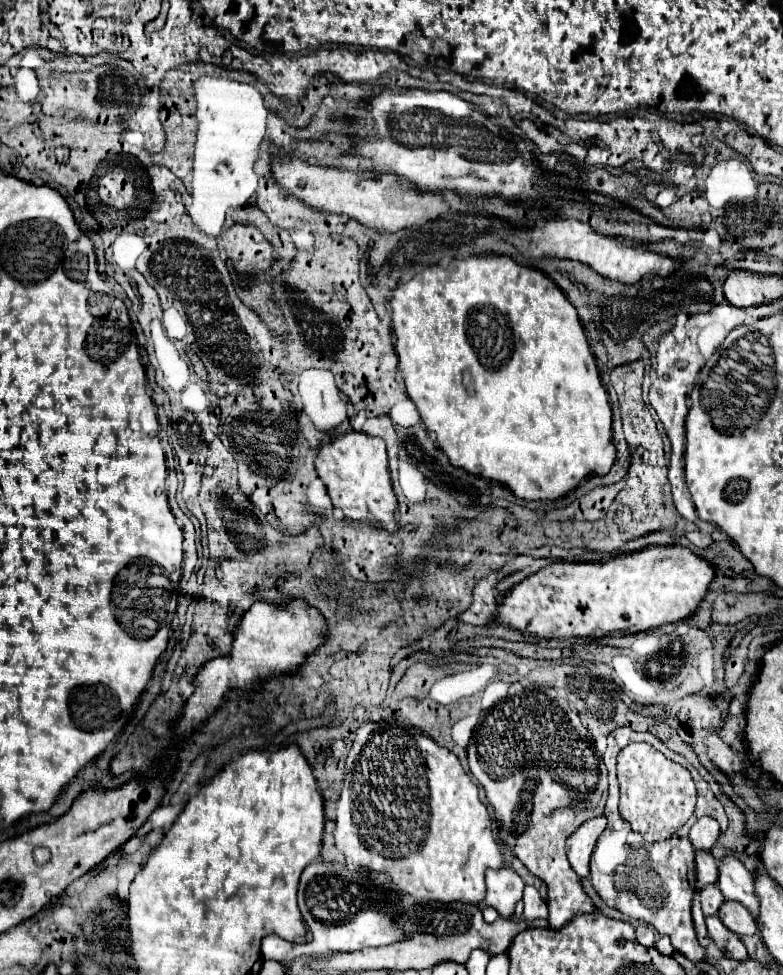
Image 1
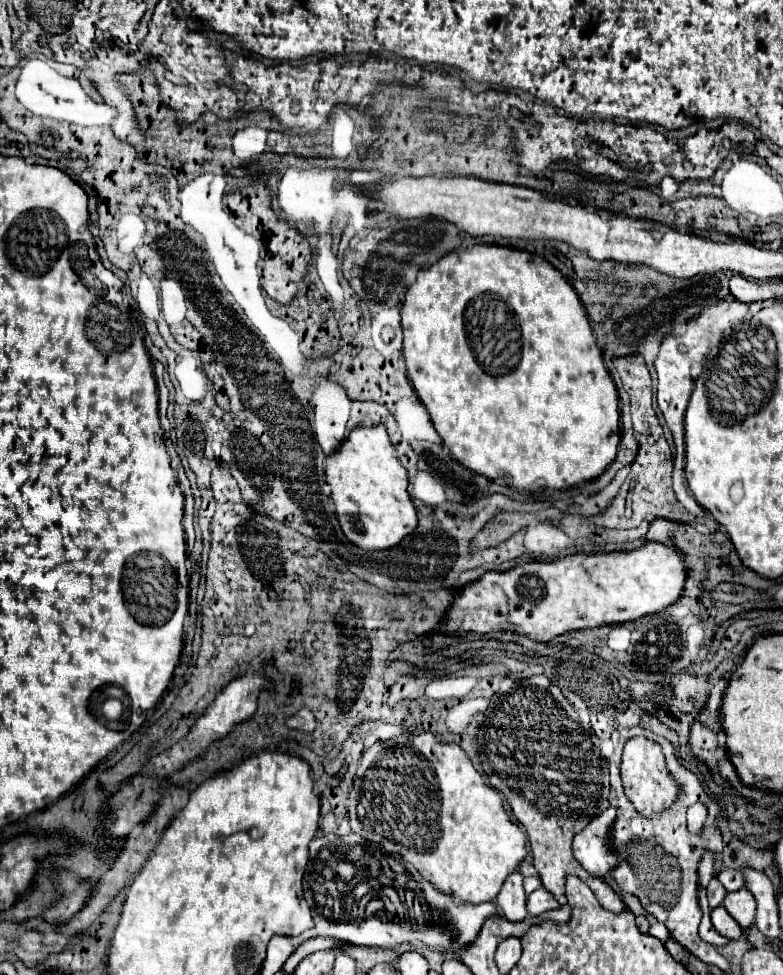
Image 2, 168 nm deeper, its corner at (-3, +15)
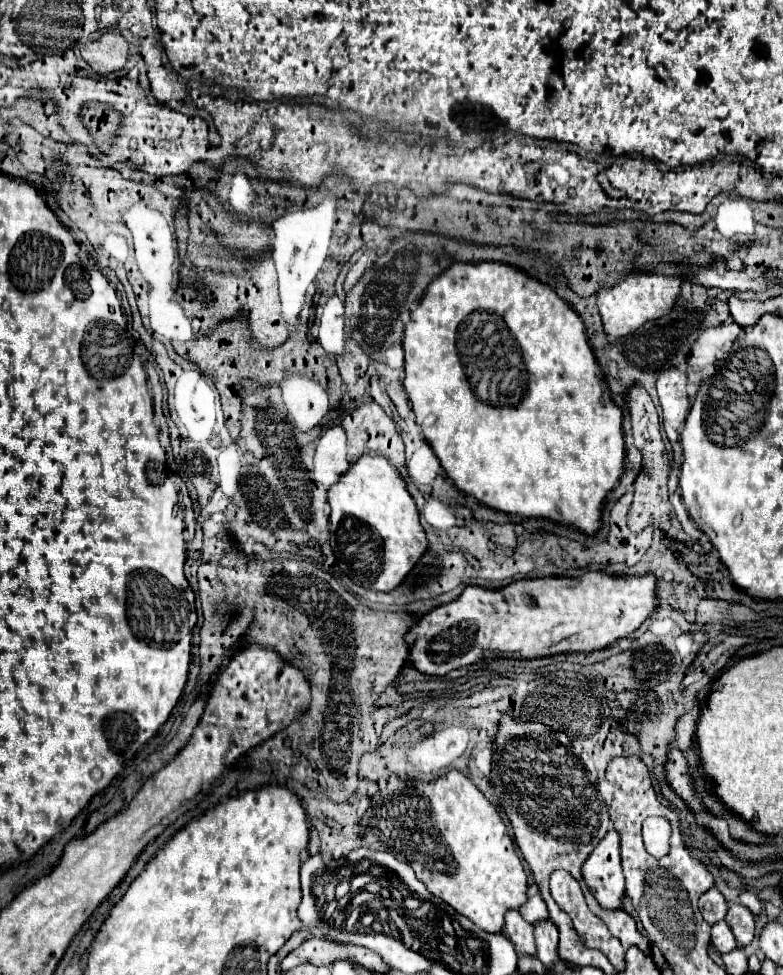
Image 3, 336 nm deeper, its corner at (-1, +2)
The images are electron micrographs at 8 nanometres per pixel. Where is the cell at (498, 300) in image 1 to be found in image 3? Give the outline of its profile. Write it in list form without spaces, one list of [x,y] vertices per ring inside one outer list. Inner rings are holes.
[[[452,262],[434,282],[412,310],[412,318],[404,328],[404,388],[412,402],[416,422],[420,424],[426,442],[434,448],[444,472],[454,484],[472,494],[478,502],[502,510],[508,514],[520,514],[528,518],[550,518],[560,524],[574,526],[586,534],[594,534],[600,528],[602,500],[608,490],[614,488],[624,468],[624,436],[622,436],[622,412],[614,404],[604,374],[594,358],[594,352],[584,334],[582,318],[566,304],[550,286],[538,282],[526,272],[504,262]]]

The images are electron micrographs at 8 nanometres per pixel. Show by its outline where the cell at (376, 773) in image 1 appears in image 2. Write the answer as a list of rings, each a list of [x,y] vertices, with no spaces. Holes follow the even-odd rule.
[[[400,733],[388,745],[376,743],[370,747],[362,755],[358,779],[352,783],[348,813],[356,835],[376,841],[386,851],[402,855],[402,859],[412,863],[424,879],[436,885],[436,889],[472,905],[494,901],[504,879],[518,871],[526,857],[526,837],[508,817],[502,795],[486,785],[460,745],[442,743],[432,733]]]

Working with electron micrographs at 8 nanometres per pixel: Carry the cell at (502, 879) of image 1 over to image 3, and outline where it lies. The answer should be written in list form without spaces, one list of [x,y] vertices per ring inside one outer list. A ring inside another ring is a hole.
[[[518,910],[506,912],[504,934],[512,940],[518,954],[536,954],[536,944],[532,936],[532,924],[528,924]]]

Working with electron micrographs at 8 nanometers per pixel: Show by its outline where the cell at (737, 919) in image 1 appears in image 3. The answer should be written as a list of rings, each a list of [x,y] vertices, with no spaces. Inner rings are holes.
[[[732,904],[726,912],[728,926],[732,928],[738,946],[748,946],[754,940],[754,914],[742,906],[742,904]]]

